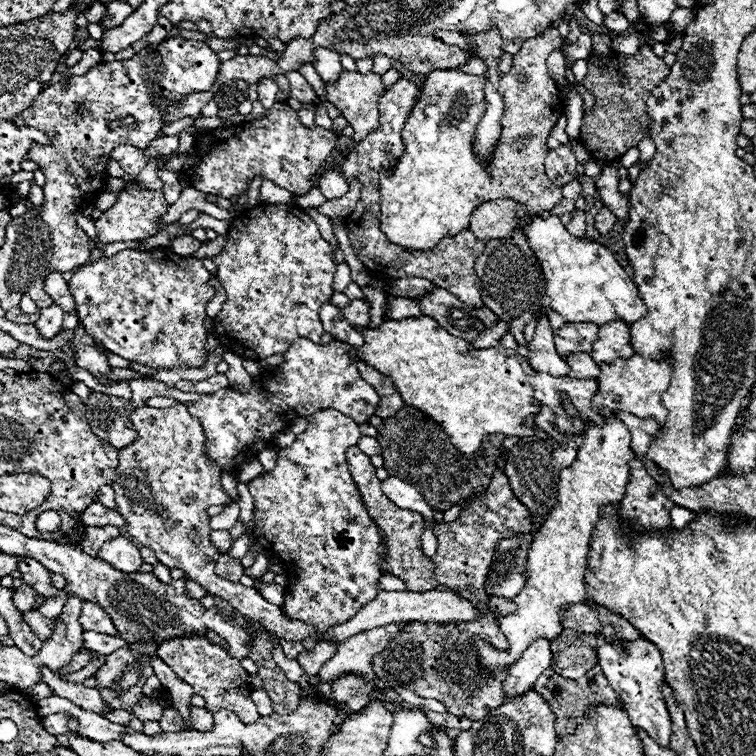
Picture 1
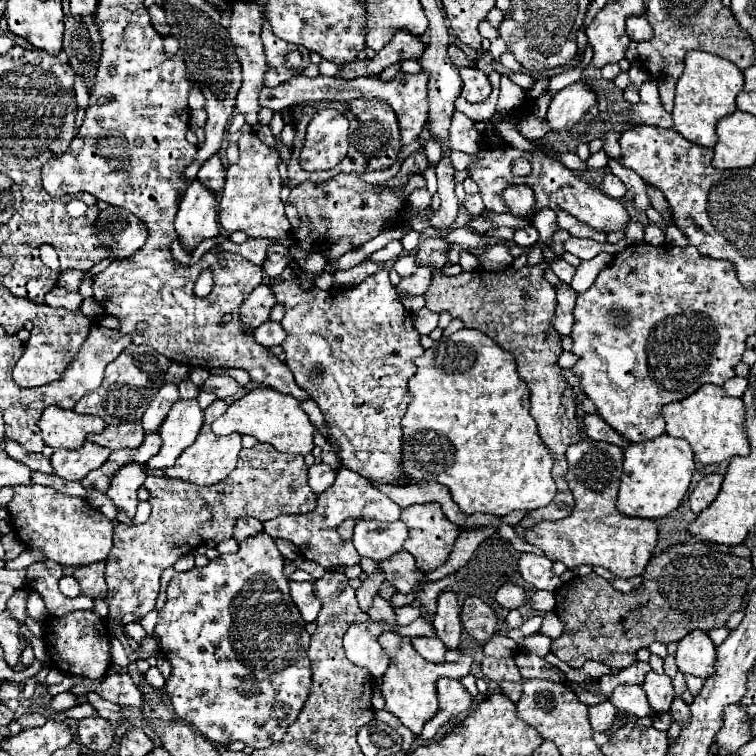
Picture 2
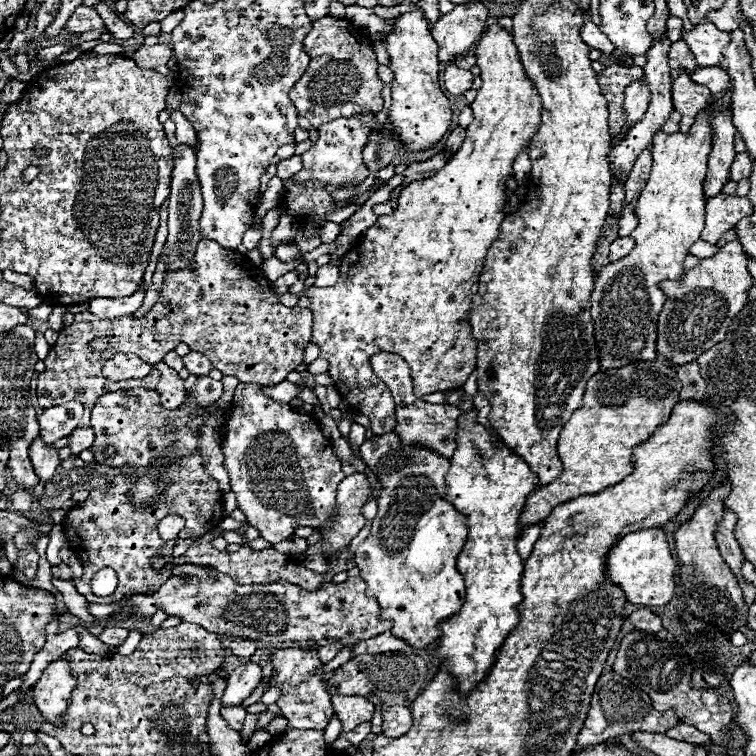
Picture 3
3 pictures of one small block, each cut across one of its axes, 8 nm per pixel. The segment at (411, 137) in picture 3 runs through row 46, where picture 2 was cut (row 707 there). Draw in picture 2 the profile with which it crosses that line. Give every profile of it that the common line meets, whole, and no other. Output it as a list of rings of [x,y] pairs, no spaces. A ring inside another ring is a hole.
[[[384,632],[380,636],[380,646],[390,656],[390,666],[382,676],[382,696],[386,700],[386,710],[392,712],[404,726],[408,726],[412,734],[420,734],[424,724],[432,720],[434,712],[438,710],[438,698],[436,698],[438,676],[460,680],[462,676],[470,674],[474,658],[470,654],[464,654],[464,658],[460,658],[458,662],[434,664],[434,662],[422,660],[422,656],[418,656],[418,652],[410,646],[410,638],[398,636],[396,632]]]

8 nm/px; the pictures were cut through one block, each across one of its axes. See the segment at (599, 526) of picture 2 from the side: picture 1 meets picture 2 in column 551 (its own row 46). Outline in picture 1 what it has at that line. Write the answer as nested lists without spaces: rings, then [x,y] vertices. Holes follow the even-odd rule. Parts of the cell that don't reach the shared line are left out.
[[[550,26],[542,36],[522,44],[522,50],[514,54],[510,72],[500,78],[506,112],[490,168],[484,168],[472,152],[474,128],[486,110],[484,76],[438,70],[426,78],[424,92],[402,128],[404,154],[392,170],[382,170],[380,174],[380,230],[388,240],[408,248],[408,252],[424,250],[436,246],[444,236],[468,228],[472,212],[484,202],[510,198],[526,204],[532,214],[540,214],[552,210],[562,200],[562,190],[544,172],[546,138],[564,110],[562,94],[548,74],[546,56],[560,48],[560,44],[558,30]]]

